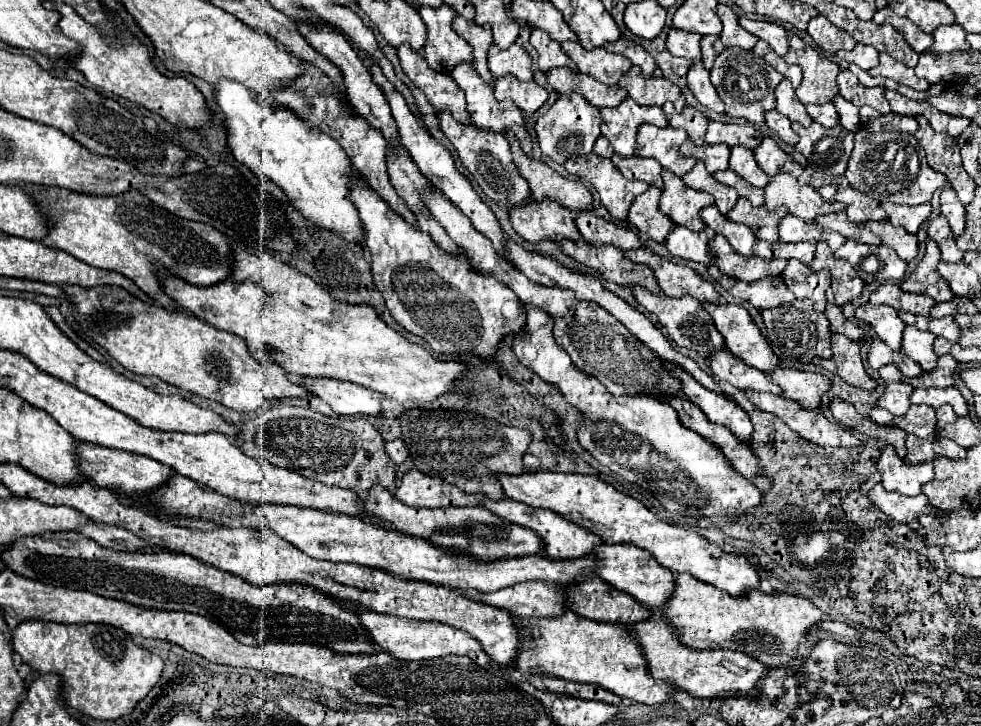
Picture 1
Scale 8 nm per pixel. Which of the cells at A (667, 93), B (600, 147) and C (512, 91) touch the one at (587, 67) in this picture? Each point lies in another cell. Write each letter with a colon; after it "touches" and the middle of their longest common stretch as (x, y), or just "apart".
A: touches (623, 74)
B: apart
C: apart

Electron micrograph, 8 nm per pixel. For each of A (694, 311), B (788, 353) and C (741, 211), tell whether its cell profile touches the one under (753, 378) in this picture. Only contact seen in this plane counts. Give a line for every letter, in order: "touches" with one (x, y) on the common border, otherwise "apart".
A: touches (716, 350)
B: apart
C: apart

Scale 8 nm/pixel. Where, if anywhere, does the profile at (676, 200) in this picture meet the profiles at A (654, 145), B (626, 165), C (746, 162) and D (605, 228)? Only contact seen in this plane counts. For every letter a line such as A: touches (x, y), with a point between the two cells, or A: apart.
A: touches (673, 172)
B: touches (662, 179)
C: apart
D: apart

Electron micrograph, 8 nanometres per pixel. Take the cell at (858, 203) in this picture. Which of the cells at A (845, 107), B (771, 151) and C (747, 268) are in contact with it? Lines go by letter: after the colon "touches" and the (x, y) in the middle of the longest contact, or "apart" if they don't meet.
A: apart
B: apart
C: apart

